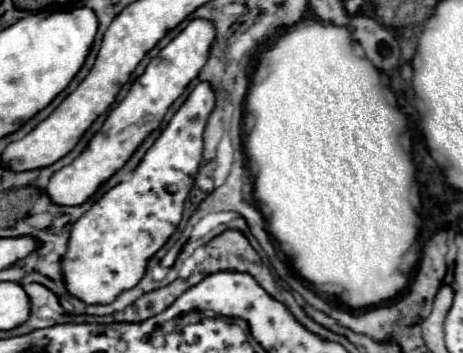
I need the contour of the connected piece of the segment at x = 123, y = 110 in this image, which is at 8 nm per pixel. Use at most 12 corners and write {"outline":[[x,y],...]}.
{"outline":[[194,18],[46,192],[84,204],[160,126],[218,30]]}

